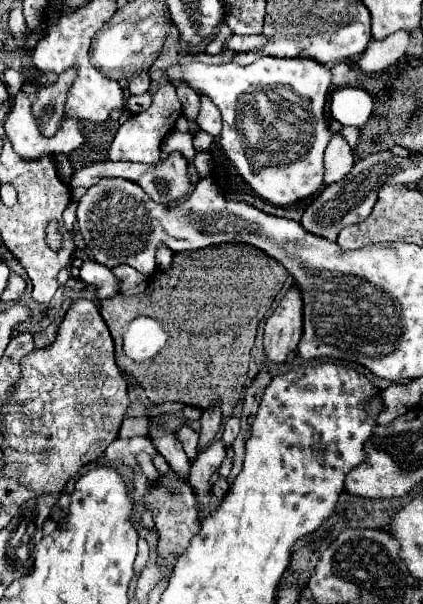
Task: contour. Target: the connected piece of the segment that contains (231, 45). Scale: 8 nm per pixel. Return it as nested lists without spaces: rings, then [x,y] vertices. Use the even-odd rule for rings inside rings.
[[[232,35],[230,41],[226,43],[228,49],[232,51],[250,51],[250,49],[260,49],[268,45],[268,39],[264,39],[264,35],[248,35],[248,37],[242,37],[242,35]]]

